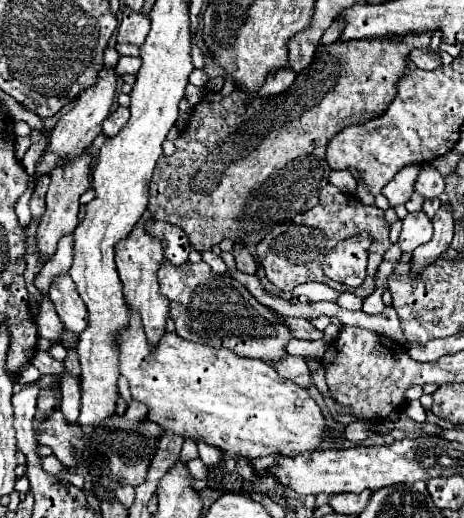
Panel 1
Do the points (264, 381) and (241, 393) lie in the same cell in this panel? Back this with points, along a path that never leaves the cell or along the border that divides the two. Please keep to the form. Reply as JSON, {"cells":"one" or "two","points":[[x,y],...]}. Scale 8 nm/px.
{"cells":"one","points":[[253,380]]}

